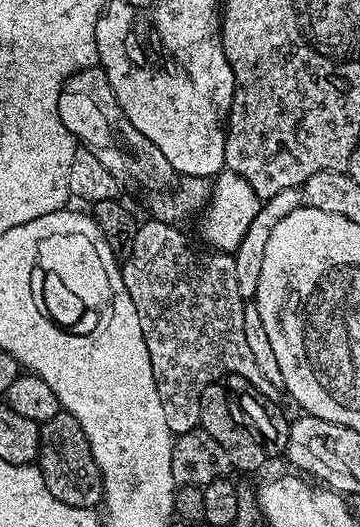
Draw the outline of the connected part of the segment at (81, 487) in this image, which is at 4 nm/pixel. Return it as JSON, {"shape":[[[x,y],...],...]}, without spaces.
{"shape":[[[59,412],[52,420],[41,423],[38,431],[40,444],[36,465],[44,476],[44,484],[48,484],[48,492],[52,492],[56,500],[72,504],[72,508],[94,510],[102,501],[102,477],[100,468],[96,468],[88,436],[84,436],[84,428],[76,424],[76,416]]]}

